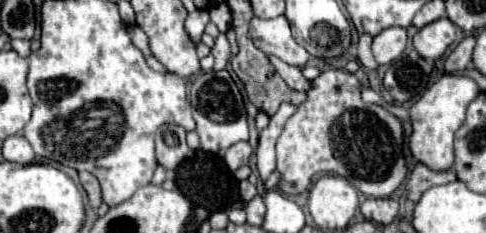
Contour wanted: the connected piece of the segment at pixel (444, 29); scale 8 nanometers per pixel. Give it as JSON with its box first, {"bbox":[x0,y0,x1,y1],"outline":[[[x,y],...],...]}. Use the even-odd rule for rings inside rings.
{"bbox":[413,17,455,61],"outline":[[[441,17],[441,21],[433,21],[433,25],[425,25],[425,29],[417,31],[413,37],[413,47],[423,59],[435,61],[453,45],[455,39],[455,25],[447,17]]]}

